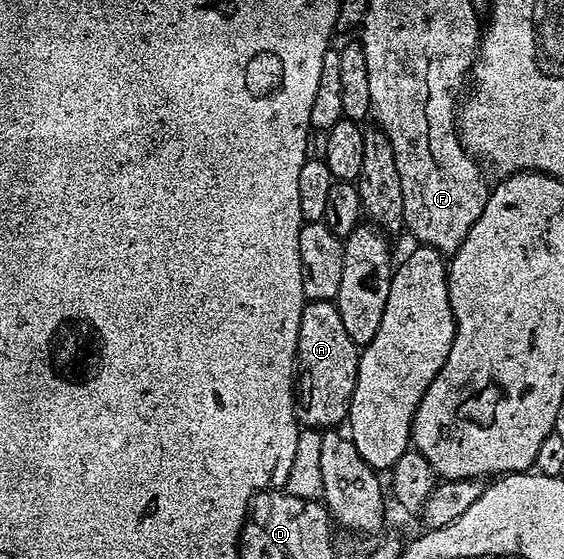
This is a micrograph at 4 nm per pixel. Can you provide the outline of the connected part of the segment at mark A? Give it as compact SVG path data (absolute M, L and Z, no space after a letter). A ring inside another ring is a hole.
M309 300L302 310L296 351L296 418L304 428L332 430L343 425L352 405L361 349L346 334L330 300Z

